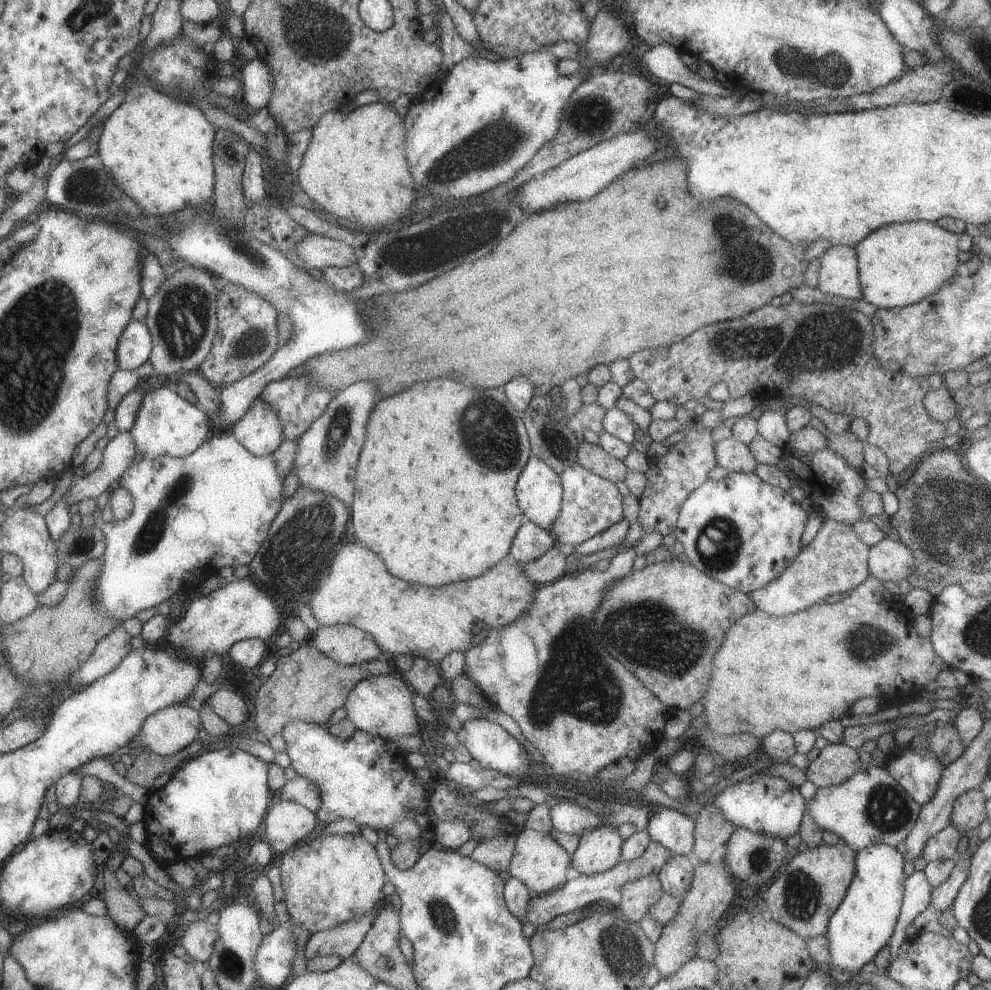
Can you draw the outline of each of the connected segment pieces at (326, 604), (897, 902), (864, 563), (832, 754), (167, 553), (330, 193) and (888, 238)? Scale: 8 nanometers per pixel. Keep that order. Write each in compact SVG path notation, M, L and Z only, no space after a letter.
M353 540L353 544L343 544L343 546L339 548L337 556L335 556L335 558L333 558L333 562L331 562L331 572L329 572L329 576L327 576L327 578L323 578L323 580L317 584L317 588L306 596L306 602L319 626L348 623L365 631L366 633L369 633L370 636L374 638L377 646L383 651L384 655L389 658L394 655L411 655L412 657L419 657L438 664L441 659L445 658L445 656L447 656L450 652L455 652L456 650L464 654L466 650L469 650L469 648L472 647L471 638L475 635L478 627L482 627L487 631L492 628L501 628L509 623L512 623L518 616L520 617L533 604L534 594L538 588L539 585L534 583L525 574L525 572L522 571L520 563L511 558L509 555L505 556L501 562L492 566L489 570L486 570L481 576L470 578L469 580L455 581L454 583L438 587L428 587L410 583L394 577L386 569L382 558L379 558L377 554L373 554L371 550L367 550L365 546L359 546L359 544Z
M876 844L855 851L854 877L848 884L841 904L839 904L837 910L833 912L828 920L828 929L825 937L828 940L830 964L825 966L826 969L837 967L857 973L861 966L874 958L877 951L881 950L885 944L888 944L895 921L900 913L905 879L903 856L895 847Z
M823 518L813 540L767 586L748 593L754 607L765 614L786 615L823 602L834 594L847 593L868 577L869 547L845 523Z
M841 743L825 744L804 770L806 780L816 787L841 784L860 768L857 751Z
M229 431L212 433L207 441L184 457L163 455L129 465L119 477L119 486L131 493L131 514L126 519L110 522L94 516L94 524L103 532L106 544L100 576L92 580L92 601L96 608L107 618L123 623L137 612L177 594L179 589L191 586L198 573L215 573L221 566L247 566L285 500L280 496L282 480L272 454L253 456Z
M378 100L369 105L356 106L347 114L341 109L332 110L325 113L312 128L310 141L292 180L296 188L303 190L334 221L358 230L393 227L407 220L407 209L411 201L419 196L405 160L404 146L404 122L391 104Z
M905 221L889 223L877 230L870 231L855 246L856 261L858 266L858 279L863 300L875 308L890 309L891 307L904 307L908 304L919 302L925 295L933 294L942 282L955 275L957 268L957 252L975 251L973 238L965 232L952 233L937 224L929 221Z

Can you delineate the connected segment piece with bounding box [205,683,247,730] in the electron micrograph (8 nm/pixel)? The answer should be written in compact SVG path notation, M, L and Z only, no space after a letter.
M226 683L221 684L212 695L208 696L205 703L209 703L215 714L228 722L230 727L243 730L247 708L239 691L233 690L233 687Z

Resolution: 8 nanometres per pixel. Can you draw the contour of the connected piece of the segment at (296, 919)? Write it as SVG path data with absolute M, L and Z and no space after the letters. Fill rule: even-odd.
M331 835L316 837L309 844L298 843L283 853L279 864L283 901L289 915L289 922L313 934L335 928L337 925L374 912L377 899L381 898L381 886L386 874L380 865L376 848L358 835Z

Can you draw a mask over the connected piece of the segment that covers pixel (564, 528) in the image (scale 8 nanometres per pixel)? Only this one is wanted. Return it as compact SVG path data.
M578 462L568 466L559 476L562 486L561 510L549 530L556 540L555 545L578 545L622 518L622 496L614 482L591 474Z

